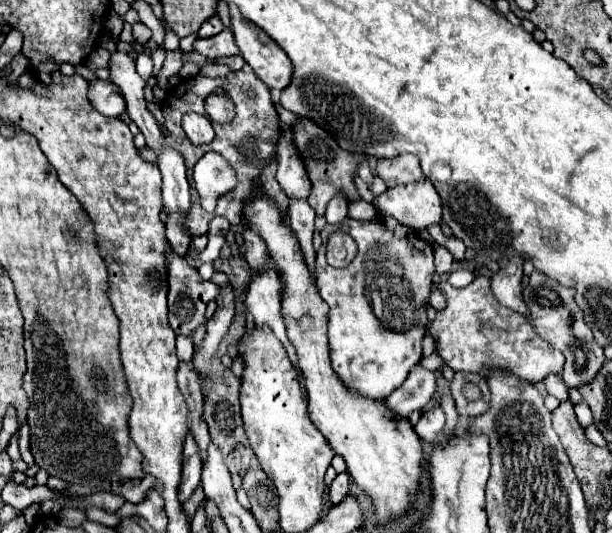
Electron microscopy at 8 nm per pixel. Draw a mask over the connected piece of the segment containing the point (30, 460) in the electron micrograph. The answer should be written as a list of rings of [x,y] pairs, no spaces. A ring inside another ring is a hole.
[[[20,425],[20,429],[18,429],[18,447],[20,447],[22,459],[32,467],[34,465],[34,457],[30,453],[30,427],[28,425]]]

